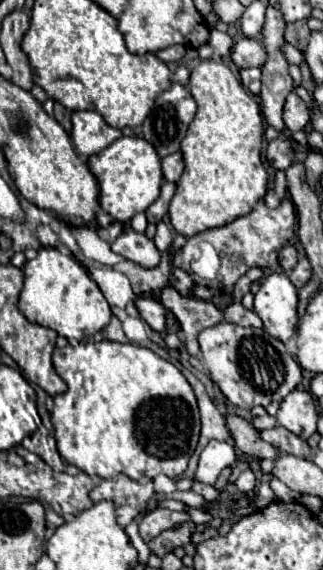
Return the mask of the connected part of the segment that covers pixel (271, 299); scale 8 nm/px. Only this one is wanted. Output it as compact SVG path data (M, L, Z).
M272 272L260 282L260 290L254 294L254 310L264 322L264 330L286 342L298 332L298 314L296 314L296 304L298 304L298 290L290 282L290 278L284 272Z

